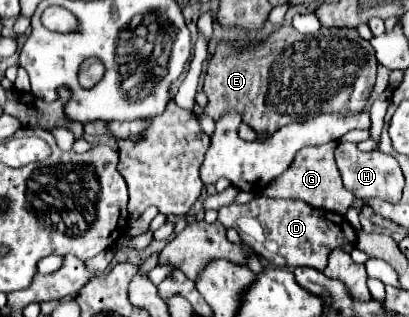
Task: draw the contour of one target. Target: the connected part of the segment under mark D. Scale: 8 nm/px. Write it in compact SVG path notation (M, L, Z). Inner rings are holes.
M260 196L254 198L252 204L222 206L218 212L218 222L222 222L226 228L234 228L244 244L248 244L258 256L266 258L276 266L288 270L294 270L298 266L324 270L328 254L332 250L340 248L352 252L352 248L356 246L356 230L342 214L312 208L302 200L284 200L284 198Z

